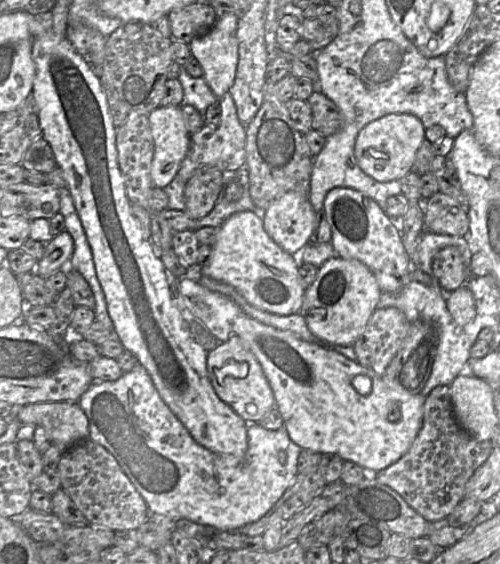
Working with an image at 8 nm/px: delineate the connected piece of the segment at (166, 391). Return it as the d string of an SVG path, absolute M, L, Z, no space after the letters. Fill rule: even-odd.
M53 30L43 32L34 39L32 58L36 66L32 96L38 109L42 136L50 144L57 166L63 172L66 187L91 247L97 278L119 341L147 370L162 400L198 444L215 454L243 459L248 447L247 423L214 391L207 373L208 351L198 344L188 322L172 304L167 269L154 253L152 242L144 238L138 221L132 215L118 163L116 128L100 79L70 41L56 35Z

